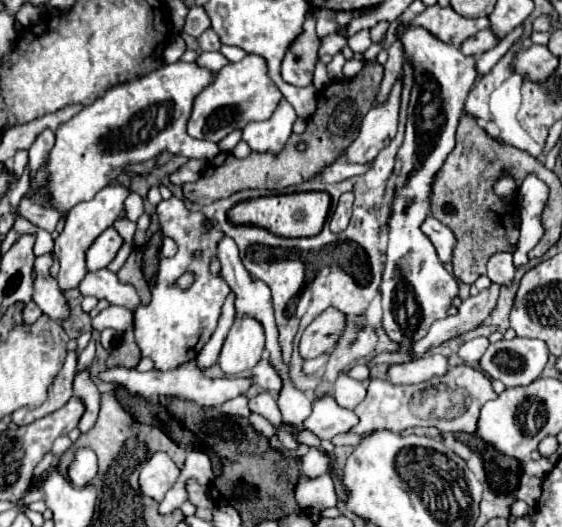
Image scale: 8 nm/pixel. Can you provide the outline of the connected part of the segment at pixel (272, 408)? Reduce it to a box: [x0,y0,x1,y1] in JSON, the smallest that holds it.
[250,392,282,428]

